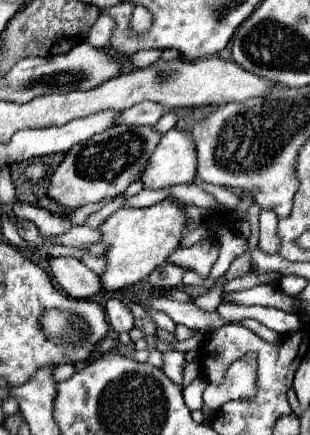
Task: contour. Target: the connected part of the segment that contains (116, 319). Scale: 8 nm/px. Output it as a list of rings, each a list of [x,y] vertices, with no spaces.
[[[110,298],[104,306],[106,312],[106,320],[112,326],[112,330],[116,332],[130,332],[134,322],[132,322],[132,312],[116,298]]]

